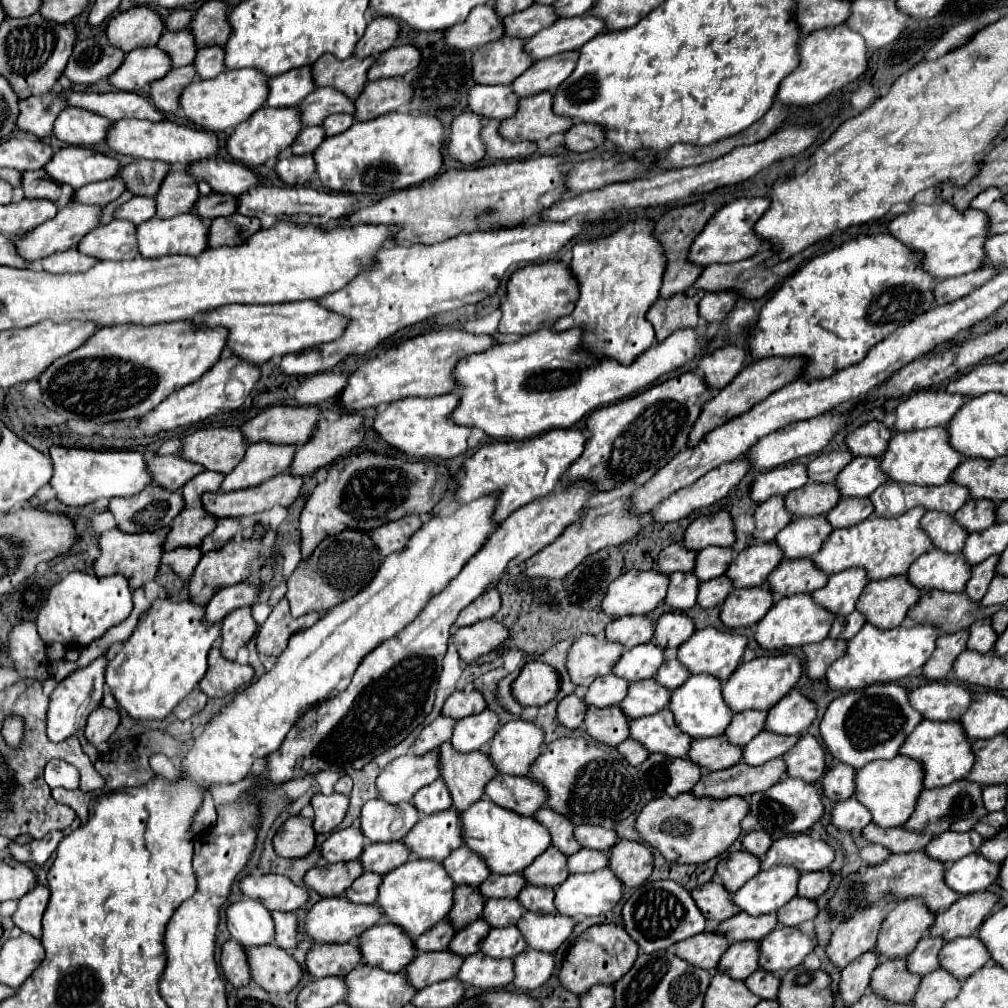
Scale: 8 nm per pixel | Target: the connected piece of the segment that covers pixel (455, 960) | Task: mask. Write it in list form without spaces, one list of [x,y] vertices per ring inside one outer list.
[[[431,951],[431,953],[419,953],[409,965],[407,965],[407,977],[415,989],[423,989],[427,985],[445,981],[455,977],[459,971],[459,965],[463,965],[465,957],[459,957],[457,953],[445,951]]]

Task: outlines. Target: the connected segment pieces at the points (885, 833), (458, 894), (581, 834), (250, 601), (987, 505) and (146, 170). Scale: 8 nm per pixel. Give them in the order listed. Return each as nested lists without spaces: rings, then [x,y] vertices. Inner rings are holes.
[[[875,823],[863,829],[863,837],[871,843],[881,843],[883,847],[891,849],[893,853],[921,851],[927,847],[927,841],[933,839],[933,837],[923,837],[923,833],[911,833],[911,829],[903,829],[903,827],[883,829]]]
[[[457,885],[455,887],[455,905],[449,913],[449,919],[455,929],[461,929],[481,917],[485,899],[479,893],[479,887]]]
[[[579,825],[575,829],[575,839],[589,849],[597,849],[597,851],[609,851],[615,841],[617,841],[617,833],[611,829],[603,829],[599,825]]]
[[[237,583],[237,585],[229,585],[219,589],[213,599],[207,603],[207,615],[205,619],[211,623],[221,621],[225,615],[229,615],[231,611],[245,607],[245,605],[255,605],[257,597],[259,597],[259,585],[257,583]]]
[[[969,499],[957,513],[955,519],[969,531],[983,531],[995,523],[997,503],[987,499]]]
[[[139,159],[119,173],[127,181],[127,189],[133,195],[147,195],[155,197],[159,191],[159,185],[163,183],[163,177],[171,171],[169,163],[163,161],[149,161],[149,159]]]

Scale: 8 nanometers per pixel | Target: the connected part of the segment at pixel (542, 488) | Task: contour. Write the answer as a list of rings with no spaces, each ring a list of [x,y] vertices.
[[[551,429],[527,441],[487,443],[475,455],[465,459],[463,475],[457,479],[457,489],[453,495],[459,503],[469,503],[483,495],[499,493],[491,519],[493,523],[501,523],[519,507],[553,493],[567,467],[583,453],[583,449],[585,435],[575,429]]]

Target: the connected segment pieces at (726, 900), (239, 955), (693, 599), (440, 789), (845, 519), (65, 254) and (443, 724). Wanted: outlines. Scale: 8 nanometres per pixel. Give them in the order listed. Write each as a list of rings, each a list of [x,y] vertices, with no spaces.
[[[709,881],[701,887],[695,887],[691,895],[705,919],[727,921],[729,917],[739,913],[739,909],[735,909],[735,903],[731,901],[731,893],[717,881]]]
[[[229,939],[221,951],[221,969],[227,981],[235,987],[243,987],[251,983],[251,969],[247,963],[245,947],[239,945],[235,939]]]
[[[673,573],[669,575],[669,591],[665,597],[665,603],[671,605],[677,611],[689,611],[697,603],[697,593],[701,581],[695,577],[695,573]]]
[[[435,779],[431,785],[425,785],[415,793],[413,803],[423,815],[431,815],[451,807],[451,793],[447,793],[447,785],[443,785],[443,779]]]
[[[841,497],[837,507],[833,507],[827,513],[827,519],[835,529],[851,527],[851,525],[857,525],[857,523],[865,521],[873,511],[875,509],[873,509],[873,505],[871,505],[871,501],[867,497],[857,497],[857,499]]]
[[[67,249],[55,255],[49,255],[41,261],[43,269],[49,273],[79,273],[79,271],[87,271],[97,263],[97,259],[87,257],[83,253],[79,253],[77,249]]]
[[[439,715],[433,723],[429,723],[429,725],[423,729],[421,735],[417,737],[417,741],[415,741],[415,755],[425,755],[425,753],[437,749],[439,745],[443,745],[445,741],[449,741],[455,723],[457,723],[455,719]]]

